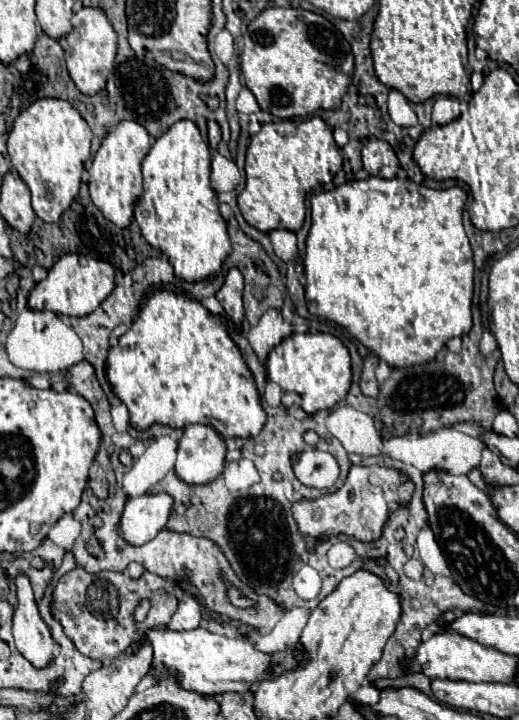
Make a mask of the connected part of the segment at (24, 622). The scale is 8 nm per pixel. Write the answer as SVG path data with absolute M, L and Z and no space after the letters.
M26 576L16 578L18 606L14 610L14 640L18 652L38 670L48 668L56 656L54 640L40 618L34 594Z

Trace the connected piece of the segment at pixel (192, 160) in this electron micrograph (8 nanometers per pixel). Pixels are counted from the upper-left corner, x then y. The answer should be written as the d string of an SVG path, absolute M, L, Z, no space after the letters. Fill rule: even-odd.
M180 120L172 124L166 134L156 138L148 156L144 158L142 172L144 172L144 194L136 202L134 216L146 242L168 256L176 278L180 278L182 282L202 282L218 276L232 248L226 232L226 222L218 210L216 192L210 186L210 150L204 144L196 124L190 120Z

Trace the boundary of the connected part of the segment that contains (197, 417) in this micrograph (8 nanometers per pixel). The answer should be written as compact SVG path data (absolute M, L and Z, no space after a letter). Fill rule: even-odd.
M160 290L156 294L152 294L148 298L148 302L142 306L138 318L132 322L132 326L126 330L126 334L122 334L118 338L118 344L116 346L110 346L108 350L108 358L106 358L106 378L110 380L110 386L112 386L112 392L114 396L128 408L128 414L130 414L130 424L132 428L136 430L146 430L150 428L152 424L164 424L164 426L170 426L170 428L184 428L184 426L190 426L190 424L206 424L206 426L212 426L220 436L224 438L250 438L250 436L258 436L258 432L262 430L262 426L266 424L266 412L262 410L262 404L260 404L260 394L256 390L256 384L254 384L254 378L250 374L250 370L246 368L244 364L244 358L238 350L238 346L232 342L232 338L228 336L228 328L226 328L226 322L220 320L220 316L212 316L200 302L196 300L190 300L182 294L174 294L174 292L168 292L168 290Z

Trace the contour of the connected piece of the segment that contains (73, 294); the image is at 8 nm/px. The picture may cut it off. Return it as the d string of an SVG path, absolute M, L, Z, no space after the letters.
M66 254L48 270L48 276L34 286L34 292L30 292L28 296L28 308L52 310L54 314L66 316L88 316L102 304L102 300L114 290L114 286L112 264L82 254Z

